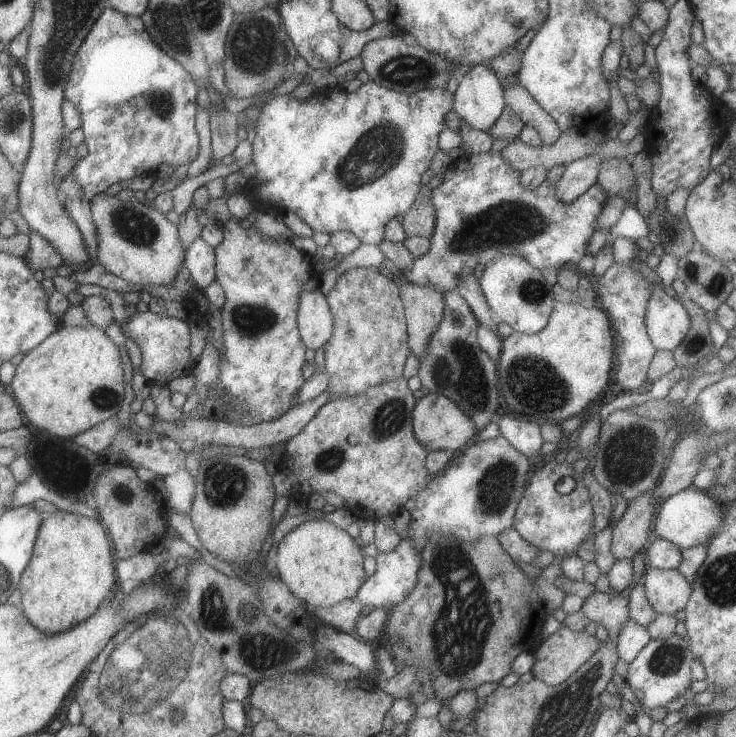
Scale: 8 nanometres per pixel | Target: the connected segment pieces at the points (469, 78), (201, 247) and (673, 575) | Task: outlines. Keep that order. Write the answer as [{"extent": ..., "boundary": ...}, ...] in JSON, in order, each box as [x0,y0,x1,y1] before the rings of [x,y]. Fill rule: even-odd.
[{"extent":[453,63,504,131],"boundary":[[[483,63],[474,65],[460,80],[453,109],[466,124],[487,131],[504,110],[503,86],[498,75]]]},{"extent":[184,237,217,290],"boundary":[[[198,237],[185,250],[184,265],[190,271],[197,288],[204,290],[217,278],[215,248]]]},{"extent":[642,566,692,615],"boundary":[[[647,566],[642,583],[648,602],[660,614],[675,615],[684,610],[692,594],[691,584],[678,569]]]}]

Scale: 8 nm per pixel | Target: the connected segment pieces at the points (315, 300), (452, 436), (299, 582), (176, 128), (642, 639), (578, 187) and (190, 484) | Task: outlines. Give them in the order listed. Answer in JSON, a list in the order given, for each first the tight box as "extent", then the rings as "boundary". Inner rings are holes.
[{"extent":[297,290,334,351],"boundary":[[[301,290],[297,323],[302,342],[307,348],[316,351],[331,339],[334,319],[326,295],[322,291]]]},{"extent":[413,393,476,451],"boundary":[[[428,393],[417,400],[413,410],[415,438],[430,451],[459,451],[476,431],[474,421],[453,401],[438,393]]]},{"extent":[276,520,366,607],"boundary":[[[307,520],[287,533],[277,546],[276,568],[286,586],[300,600],[311,607],[331,607],[343,600],[357,596],[358,589],[366,582],[364,553],[358,540],[350,537],[348,531],[340,529],[332,521]]]},{"extent":[65,6,201,201],"boundary":[[[107,6],[94,26],[90,29],[88,36],[83,40],[80,48],[76,51],[70,74],[67,76],[65,86],[65,98],[68,99],[81,114],[81,128],[84,132],[85,143],[88,148],[88,155],[81,158],[72,170],[79,185],[83,188],[85,199],[92,201],[97,194],[108,190],[112,184],[128,180],[140,174],[154,173],[160,164],[169,164],[179,167],[182,164],[190,164],[198,156],[200,144],[198,143],[198,132],[196,131],[196,95],[201,85],[197,80],[171,56],[168,56],[156,42],[144,26],[144,21],[139,16],[128,16]]]},{"extent":[617,618,652,663],"boundary":[[[630,618],[621,624],[617,636],[617,651],[619,658],[631,663],[646,644],[652,640],[648,629]]]},{"extent":[557,155,602,203],"boundary":[[[588,155],[565,165],[565,172],[557,184],[557,195],[569,203],[576,200],[597,182],[602,156]]]},{"extent":[164,468,196,513],"boundary":[[[184,468],[166,475],[164,480],[166,506],[176,508],[177,512],[189,513],[195,499],[196,478]]]}]

